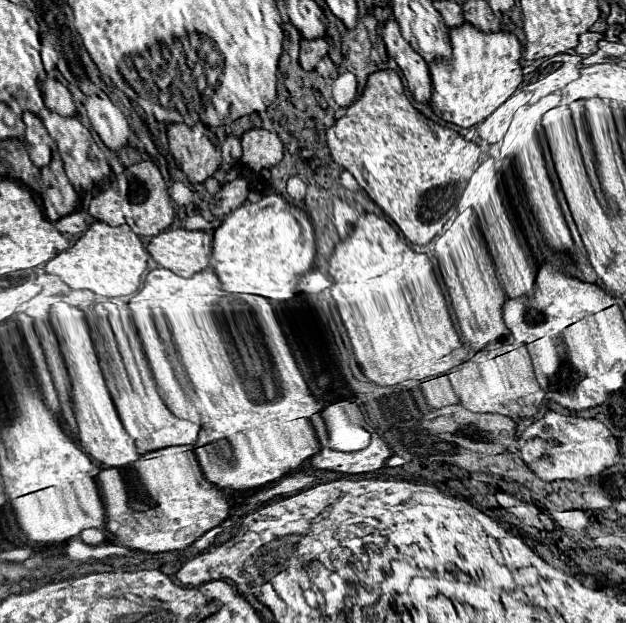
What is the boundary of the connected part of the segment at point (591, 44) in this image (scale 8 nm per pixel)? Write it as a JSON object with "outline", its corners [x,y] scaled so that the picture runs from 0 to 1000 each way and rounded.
{"outline":[[[936,50],[933,56],[927,56],[927,69],[923,69],[923,75],[920,75],[917,82],[927,85],[927,88],[946,88],[946,85],[955,82],[955,66],[958,66],[962,59],[965,59],[962,53]]]}

